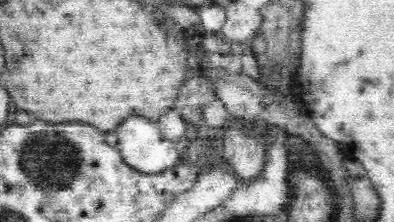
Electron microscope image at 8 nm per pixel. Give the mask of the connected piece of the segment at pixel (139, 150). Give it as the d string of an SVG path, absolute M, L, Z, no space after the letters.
M126 118L115 132L122 160L140 173L158 174L182 159L174 147L175 142L165 139L158 124L148 118Z

